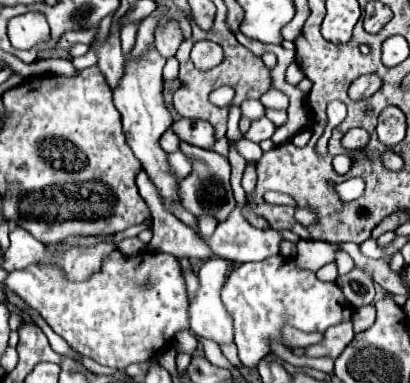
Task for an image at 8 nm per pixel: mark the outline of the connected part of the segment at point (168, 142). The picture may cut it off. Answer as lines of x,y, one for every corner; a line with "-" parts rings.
170,130
170,132
164,132
160,144
162,144
162,148
164,148
166,152
176,152
176,150
180,150
180,140
178,140
178,136
176,136
172,130

